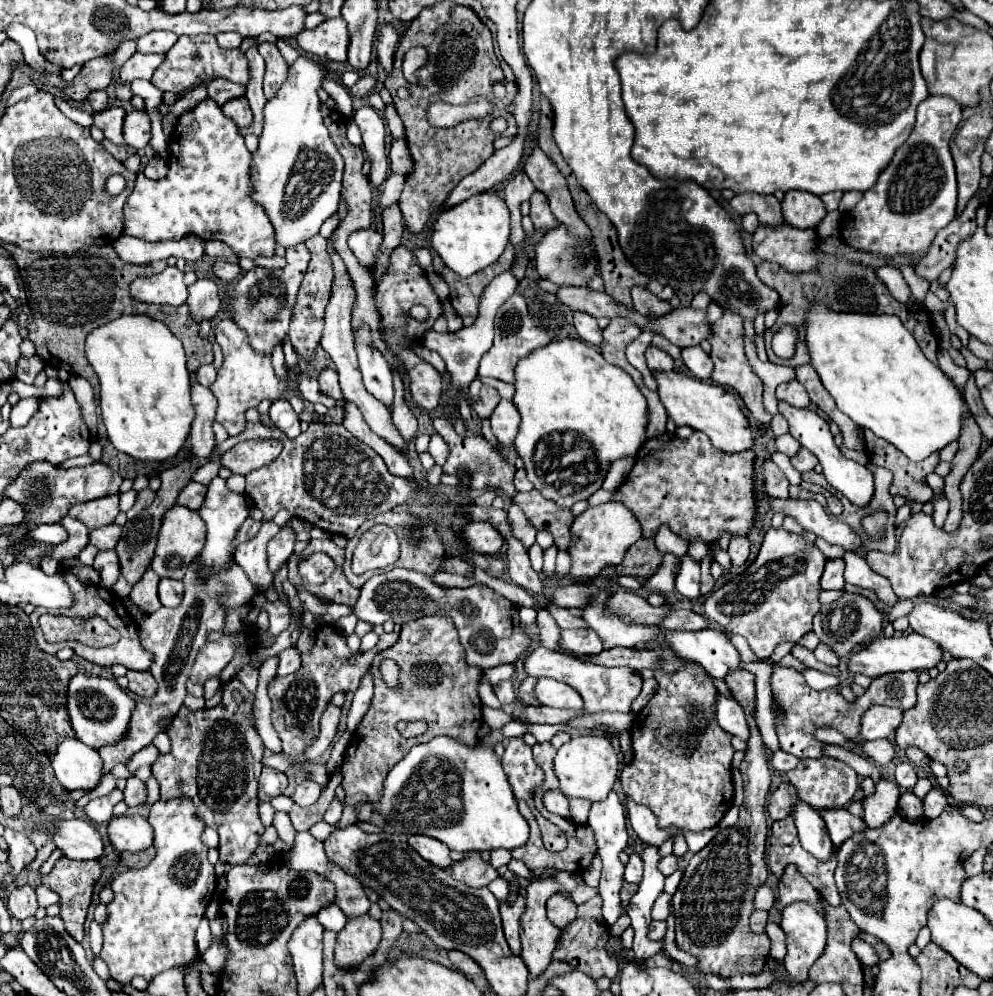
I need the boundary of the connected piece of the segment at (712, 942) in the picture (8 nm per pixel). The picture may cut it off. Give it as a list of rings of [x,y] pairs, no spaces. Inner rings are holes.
[[[737,671],[729,681],[725,681],[731,695],[739,701],[739,705],[745,711],[747,725],[749,725],[749,739],[747,739],[747,749],[745,749],[745,759],[739,767],[743,785],[745,785],[745,801],[739,807],[739,821],[729,827],[719,831],[699,853],[695,853],[683,873],[683,879],[677,887],[677,893],[673,895],[673,907],[675,907],[675,931],[677,931],[677,945],[685,949],[687,953],[697,957],[697,971],[703,975],[719,975],[723,979],[735,977],[735,975],[759,975],[763,973],[769,955],[769,937],[767,935],[755,935],[749,929],[749,917],[753,913],[753,897],[759,885],[765,883],[769,869],[765,863],[765,839],[767,839],[767,819],[765,819],[765,797],[771,785],[771,771],[767,765],[765,757],[765,743],[761,737],[761,731],[755,723],[755,675],[749,671]]]

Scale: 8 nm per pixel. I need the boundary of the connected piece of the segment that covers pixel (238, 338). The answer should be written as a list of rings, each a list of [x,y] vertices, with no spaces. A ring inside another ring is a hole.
[[[223,319],[215,327],[215,341],[223,349],[223,365],[217,371],[217,379],[211,385],[213,395],[219,401],[215,421],[219,421],[229,435],[237,435],[241,427],[245,425],[245,411],[251,407],[257,407],[263,399],[277,401],[283,397],[283,393],[289,389],[289,373],[285,379],[279,379],[275,375],[275,369],[271,365],[271,355],[259,353],[249,345],[245,329],[241,329],[233,319]]]

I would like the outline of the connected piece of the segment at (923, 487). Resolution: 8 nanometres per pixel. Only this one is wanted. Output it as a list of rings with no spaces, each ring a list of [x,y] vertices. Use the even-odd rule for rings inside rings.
[[[939,451],[919,463],[909,461],[909,467],[897,467],[897,471],[891,471],[893,473],[891,495],[905,495],[907,499],[919,503],[929,501],[933,497],[933,491],[929,489],[925,477],[933,473],[937,465],[939,465]]]

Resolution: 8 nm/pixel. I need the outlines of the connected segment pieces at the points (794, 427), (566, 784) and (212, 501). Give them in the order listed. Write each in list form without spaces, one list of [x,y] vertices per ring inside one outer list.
[[[777,401],[777,403],[779,403],[779,413],[789,423],[789,433],[819,459],[819,463],[823,467],[823,475],[829,481],[829,485],[835,487],[839,493],[843,493],[851,503],[855,503],[859,507],[867,505],[873,497],[873,473],[865,465],[859,465],[859,463],[851,461],[851,459],[845,459],[841,455],[839,447],[833,443],[829,423],[811,409],[795,409],[793,405],[787,405],[785,401]]]
[[[579,735],[557,751],[553,767],[561,783],[561,793],[565,797],[583,797],[589,801],[601,801],[613,789],[613,783],[619,773],[619,757],[607,737]]]
[[[221,477],[211,479],[211,483],[207,485],[207,493],[205,493],[205,501],[199,507],[199,515],[207,525],[207,541],[205,547],[201,551],[201,557],[205,561],[205,573],[209,573],[209,569],[213,569],[213,565],[217,565],[217,569],[221,569],[221,565],[227,565],[231,559],[229,553],[229,541],[233,539],[233,533],[237,533],[237,529],[241,527],[241,523],[247,519],[249,511],[245,505],[245,499],[239,497],[239,493],[233,493],[227,487],[227,481]]]

